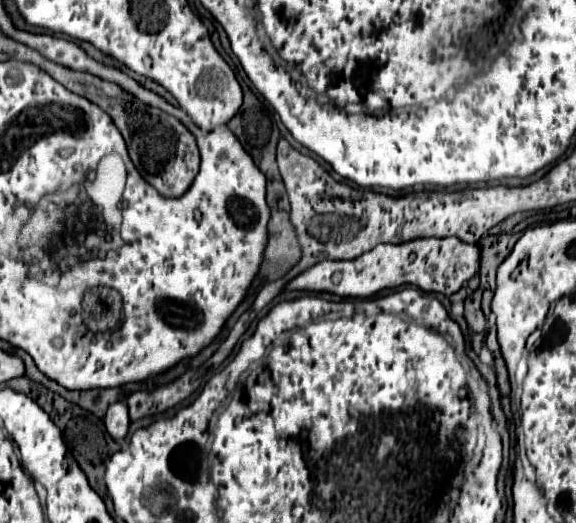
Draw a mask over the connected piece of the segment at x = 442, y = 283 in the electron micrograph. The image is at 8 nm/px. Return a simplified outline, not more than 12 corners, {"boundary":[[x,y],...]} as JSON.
{"boundary":[[457,237],[381,243],[319,261],[287,289],[373,297],[411,283],[453,295],[481,247]]}

